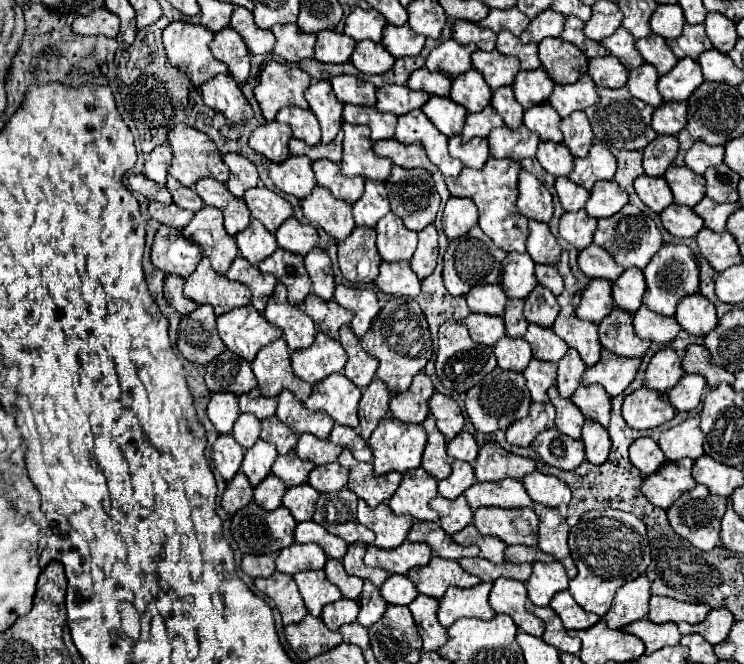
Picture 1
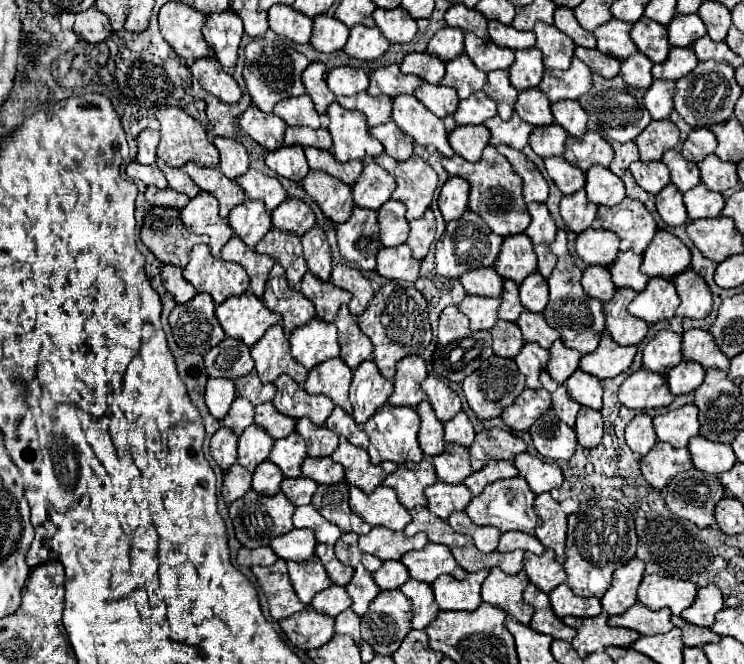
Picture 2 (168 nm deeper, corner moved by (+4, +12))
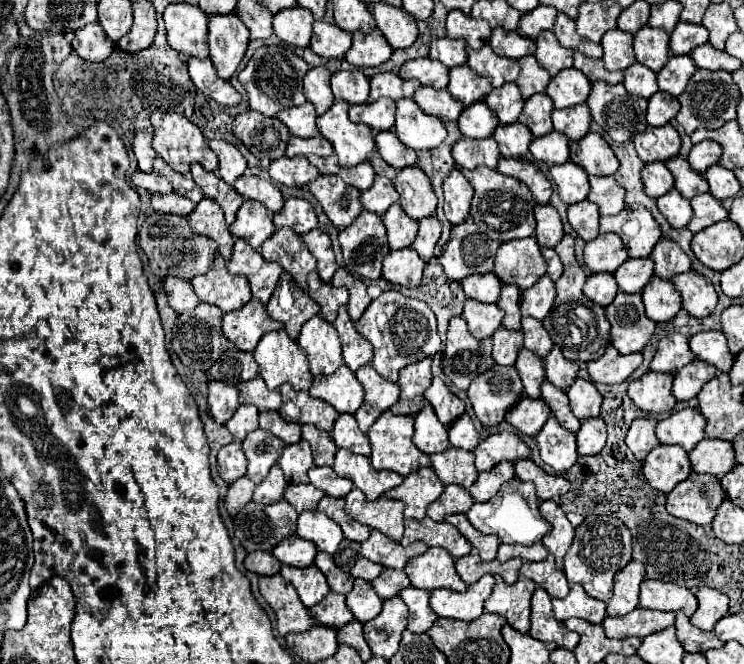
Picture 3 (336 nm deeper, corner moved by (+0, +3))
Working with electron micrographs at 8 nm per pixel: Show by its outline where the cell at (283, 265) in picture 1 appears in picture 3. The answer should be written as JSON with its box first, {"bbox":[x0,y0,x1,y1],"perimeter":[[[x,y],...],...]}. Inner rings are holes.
{"bbox":[261,229,315,291],"perimeter":[[[279,229],[263,243],[261,255],[267,261],[279,263],[287,273],[293,275],[295,283],[307,291],[307,275],[315,271],[315,257],[305,247],[301,235],[297,235],[293,229]]]}

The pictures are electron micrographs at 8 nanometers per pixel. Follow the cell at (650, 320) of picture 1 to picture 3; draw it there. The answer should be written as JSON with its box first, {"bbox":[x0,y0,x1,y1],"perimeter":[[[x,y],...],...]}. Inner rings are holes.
{"bbox":[641,277,681,323],"perimeter":[[[653,277],[643,287],[641,295],[645,303],[645,313],[655,323],[671,321],[681,311],[681,295],[667,279]]]}

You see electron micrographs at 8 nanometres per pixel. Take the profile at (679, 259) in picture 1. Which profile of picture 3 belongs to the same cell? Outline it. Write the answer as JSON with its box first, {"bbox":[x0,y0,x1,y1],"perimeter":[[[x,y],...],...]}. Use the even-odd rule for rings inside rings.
{"bbox":[651,239,691,279],"perimeter":[[[661,239],[655,245],[655,249],[651,253],[651,259],[655,263],[653,275],[655,277],[661,277],[661,279],[671,279],[673,275],[691,269],[691,259],[671,239]]]}

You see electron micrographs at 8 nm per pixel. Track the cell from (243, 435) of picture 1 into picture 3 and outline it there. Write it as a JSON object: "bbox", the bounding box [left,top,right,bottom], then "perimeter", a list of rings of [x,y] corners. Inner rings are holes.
{"bbox":[225,405,259,441],"perimeter":[[[241,405],[235,411],[235,415],[225,423],[225,427],[235,437],[235,441],[243,441],[251,431],[255,431],[259,427],[257,415],[259,415],[259,411],[255,409],[255,405]]]}

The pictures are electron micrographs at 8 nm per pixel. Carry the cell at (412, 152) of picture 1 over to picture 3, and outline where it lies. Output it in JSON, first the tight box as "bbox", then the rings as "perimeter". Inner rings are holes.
{"bbox":[375,131,417,169],"perimeter":[[[391,131],[377,133],[375,135],[375,145],[379,145],[377,151],[381,153],[381,157],[395,169],[405,169],[405,167],[417,163],[417,153],[411,147],[403,145],[397,139],[397,135],[391,133]]]}

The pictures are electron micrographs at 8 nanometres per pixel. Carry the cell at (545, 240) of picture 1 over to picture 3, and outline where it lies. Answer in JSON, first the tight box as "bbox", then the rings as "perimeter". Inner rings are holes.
{"bbox":[535,205,563,247],"perimeter":[[[535,205],[535,219],[537,219],[537,243],[539,247],[555,247],[563,233],[561,217],[551,205]]]}

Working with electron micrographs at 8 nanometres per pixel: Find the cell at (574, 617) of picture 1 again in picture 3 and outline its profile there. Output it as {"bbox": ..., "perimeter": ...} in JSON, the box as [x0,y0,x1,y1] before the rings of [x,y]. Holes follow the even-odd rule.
{"bbox":[553,585,607,625],"perimeter":[[[573,585],[565,599],[553,599],[553,613],[561,623],[571,617],[579,617],[599,625],[607,617],[605,603],[589,597],[581,585]]]}

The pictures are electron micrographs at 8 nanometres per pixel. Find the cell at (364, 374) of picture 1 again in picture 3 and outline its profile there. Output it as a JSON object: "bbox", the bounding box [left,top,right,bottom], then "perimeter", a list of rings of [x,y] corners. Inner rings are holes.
{"bbox":[333,307,373,371],"perimeter":[[[339,307],[339,313],[337,313],[337,319],[333,325],[335,325],[339,339],[341,339],[341,345],[343,345],[343,361],[351,371],[357,371],[359,367],[373,361],[371,343],[357,333],[345,307]]]}

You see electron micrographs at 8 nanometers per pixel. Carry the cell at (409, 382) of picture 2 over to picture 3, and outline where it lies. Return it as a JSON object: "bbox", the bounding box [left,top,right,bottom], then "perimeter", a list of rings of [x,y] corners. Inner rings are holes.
{"bbox":[391,357,431,417],"perimeter":[[[431,357],[415,363],[415,365],[407,365],[407,369],[401,371],[399,375],[399,387],[401,387],[401,397],[399,401],[391,407],[391,411],[395,415],[411,415],[415,417],[423,405],[425,405],[425,389],[431,385]]]}

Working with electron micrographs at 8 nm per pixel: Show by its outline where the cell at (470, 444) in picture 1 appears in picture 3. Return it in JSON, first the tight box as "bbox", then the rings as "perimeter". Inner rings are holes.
{"bbox":[449,413,479,451],"perimeter":[[[463,413],[457,421],[451,423],[449,427],[449,443],[453,447],[459,447],[459,449],[467,449],[467,451],[473,451],[479,443],[479,433],[475,431],[473,427],[473,421],[467,413]]]}

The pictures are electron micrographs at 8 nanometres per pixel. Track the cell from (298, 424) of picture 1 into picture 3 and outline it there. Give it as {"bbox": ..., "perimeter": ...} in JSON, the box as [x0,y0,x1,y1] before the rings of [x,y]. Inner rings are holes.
{"bbox":[279,383,339,433],"perimeter":[[[287,383],[281,387],[281,395],[283,395],[283,405],[279,409],[279,415],[285,421],[295,421],[299,425],[309,423],[315,425],[317,429],[331,433],[339,417],[339,413],[331,405],[313,399],[307,391],[293,391],[293,387]]]}

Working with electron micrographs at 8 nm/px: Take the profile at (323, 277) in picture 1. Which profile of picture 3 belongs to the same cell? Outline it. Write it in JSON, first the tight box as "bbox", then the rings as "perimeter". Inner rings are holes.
{"bbox":[303,229,337,283],"perimeter":[[[313,229],[311,233],[303,235],[303,241],[307,245],[307,249],[311,251],[311,255],[317,259],[317,273],[319,277],[329,283],[333,273],[337,271],[337,263],[335,263],[335,253],[331,249],[331,239],[327,233],[323,233],[321,229]]]}

